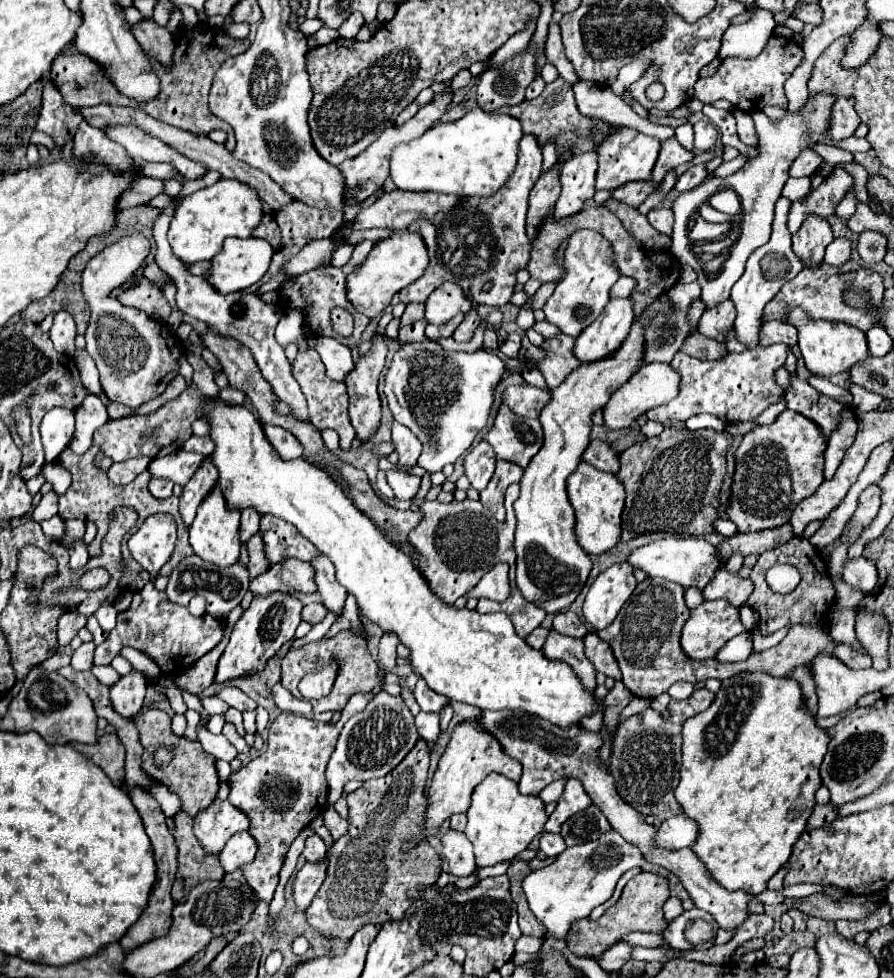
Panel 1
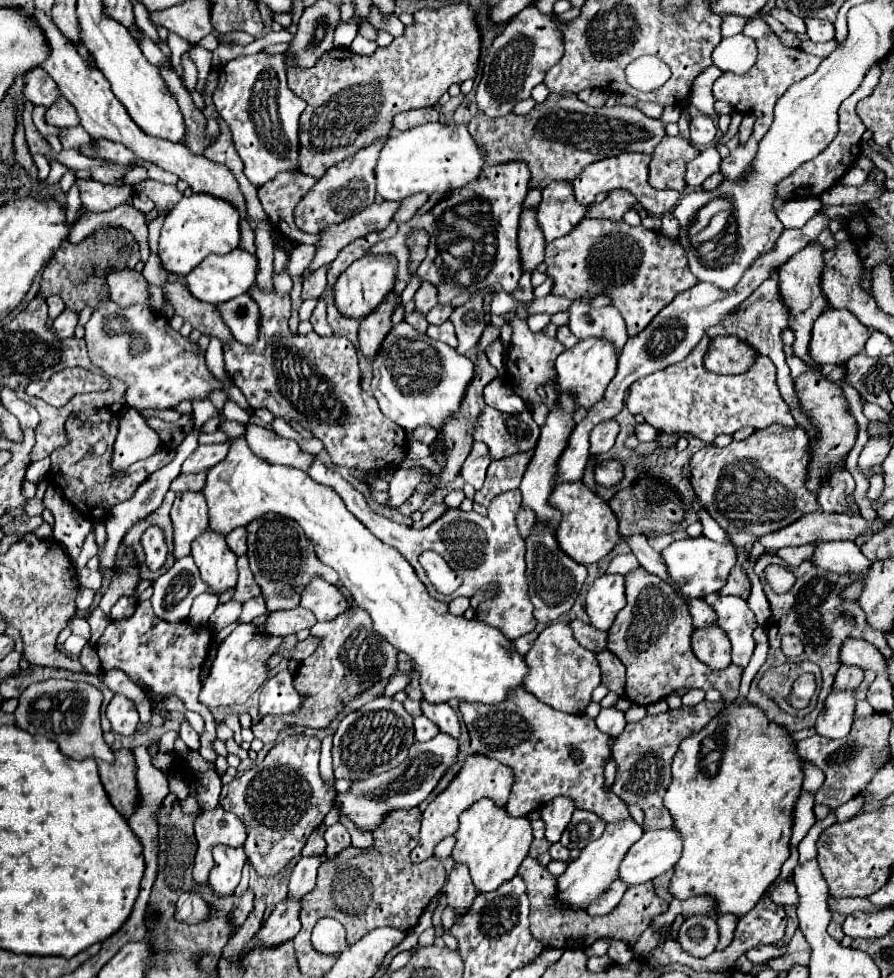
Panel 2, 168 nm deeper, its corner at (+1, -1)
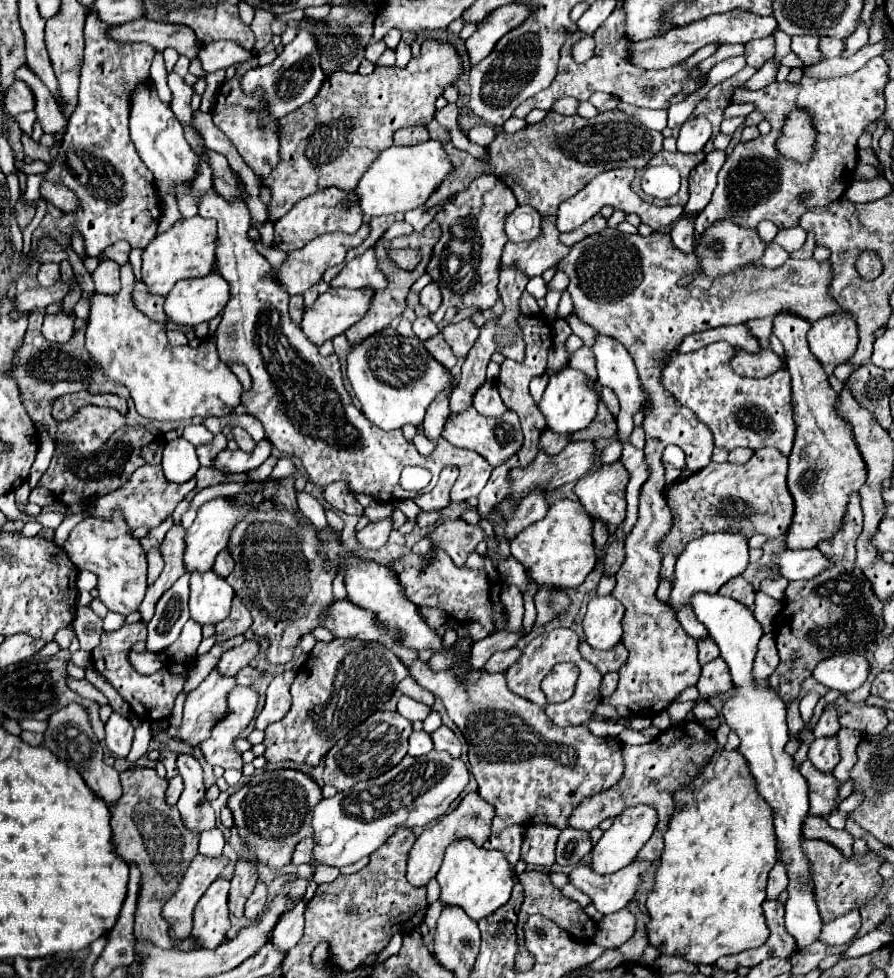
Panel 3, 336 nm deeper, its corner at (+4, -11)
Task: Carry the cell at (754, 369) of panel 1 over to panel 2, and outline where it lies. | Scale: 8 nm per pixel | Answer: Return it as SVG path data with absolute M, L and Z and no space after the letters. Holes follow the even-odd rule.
M705 334L682 362L634 382L626 398L628 410L632 414L644 414L644 420L660 432L692 432L708 444L716 436L734 434L744 426L754 430L764 430L772 424L784 428L798 426L778 390L777 370L770 358L758 356L754 366L744 374L718 376L702 366L710 342L711 338Z

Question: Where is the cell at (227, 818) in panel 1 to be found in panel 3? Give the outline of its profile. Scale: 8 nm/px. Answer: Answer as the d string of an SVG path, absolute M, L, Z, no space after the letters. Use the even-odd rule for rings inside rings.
M197 854L189 864L179 892L175 892L175 896L163 906L163 916L171 920L171 932L175 932L177 940L183 940L183 936L191 934L193 910L199 898L205 894L209 884L219 878L227 864L229 858L223 854L217 858Z

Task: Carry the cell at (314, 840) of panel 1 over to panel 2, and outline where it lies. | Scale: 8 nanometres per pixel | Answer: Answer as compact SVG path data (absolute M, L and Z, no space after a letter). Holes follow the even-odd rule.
M302 856L294 870L290 872L290 882L288 882L288 898L300 900L304 898L310 890L316 886L316 872L320 866L318 856Z

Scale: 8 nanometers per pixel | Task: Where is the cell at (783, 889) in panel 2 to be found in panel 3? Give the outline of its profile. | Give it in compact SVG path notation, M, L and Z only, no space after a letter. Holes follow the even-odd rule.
M781 860L775 864L775 868L769 872L769 884L767 884L767 900L777 900L781 892L787 886L787 870L783 868Z

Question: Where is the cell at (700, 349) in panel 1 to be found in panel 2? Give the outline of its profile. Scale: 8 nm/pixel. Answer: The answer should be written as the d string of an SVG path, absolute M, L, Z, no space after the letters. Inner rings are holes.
M718 336L706 352L704 366L716 374L740 374L752 366L756 356L758 352L748 342L734 336Z

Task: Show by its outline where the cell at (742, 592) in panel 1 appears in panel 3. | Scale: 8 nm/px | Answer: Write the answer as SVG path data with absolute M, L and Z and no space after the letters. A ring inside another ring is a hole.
M737 576L737 578L731 578L727 584L723 584L723 588L719 590L721 596L729 596L741 604L745 604L747 608L753 608L753 600L755 600L755 590L753 586L743 578L743 576Z

